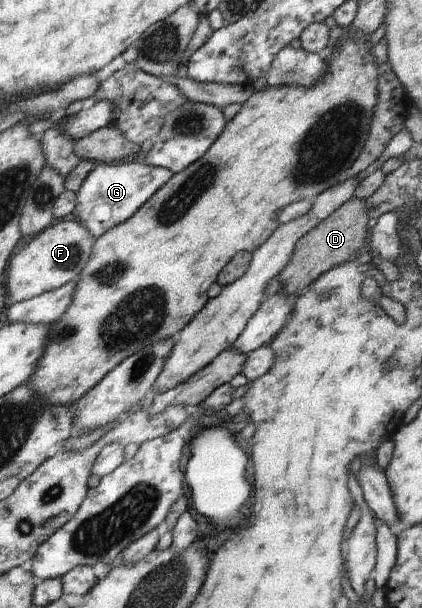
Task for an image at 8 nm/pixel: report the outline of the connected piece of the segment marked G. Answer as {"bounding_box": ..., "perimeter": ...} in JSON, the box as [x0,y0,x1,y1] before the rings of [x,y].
{"bounding_box":[74,157,174,237],"perimeter":[[[141,157],[115,164],[98,163],[77,194],[74,215],[96,237],[131,219],[174,176],[173,170],[152,166]]]}

